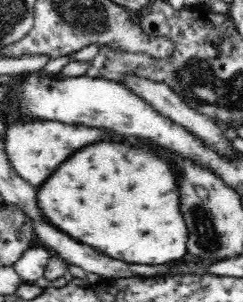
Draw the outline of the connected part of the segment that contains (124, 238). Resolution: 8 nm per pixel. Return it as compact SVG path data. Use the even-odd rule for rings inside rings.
M114 141L96 143L74 153L58 165L50 179L37 187L38 211L48 225L112 259L146 265L174 263L186 255L186 227L182 215L178 213L178 191L170 171L173 167L149 149L140 151Z

